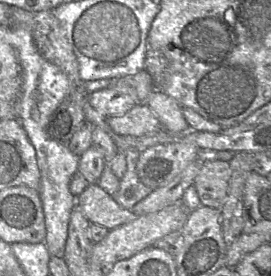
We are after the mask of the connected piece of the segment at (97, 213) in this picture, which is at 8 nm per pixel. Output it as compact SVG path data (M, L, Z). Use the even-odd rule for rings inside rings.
M97 183L90 184L79 197L76 197L76 205L91 223L103 226L109 231L138 217L131 210L122 208L112 195Z

